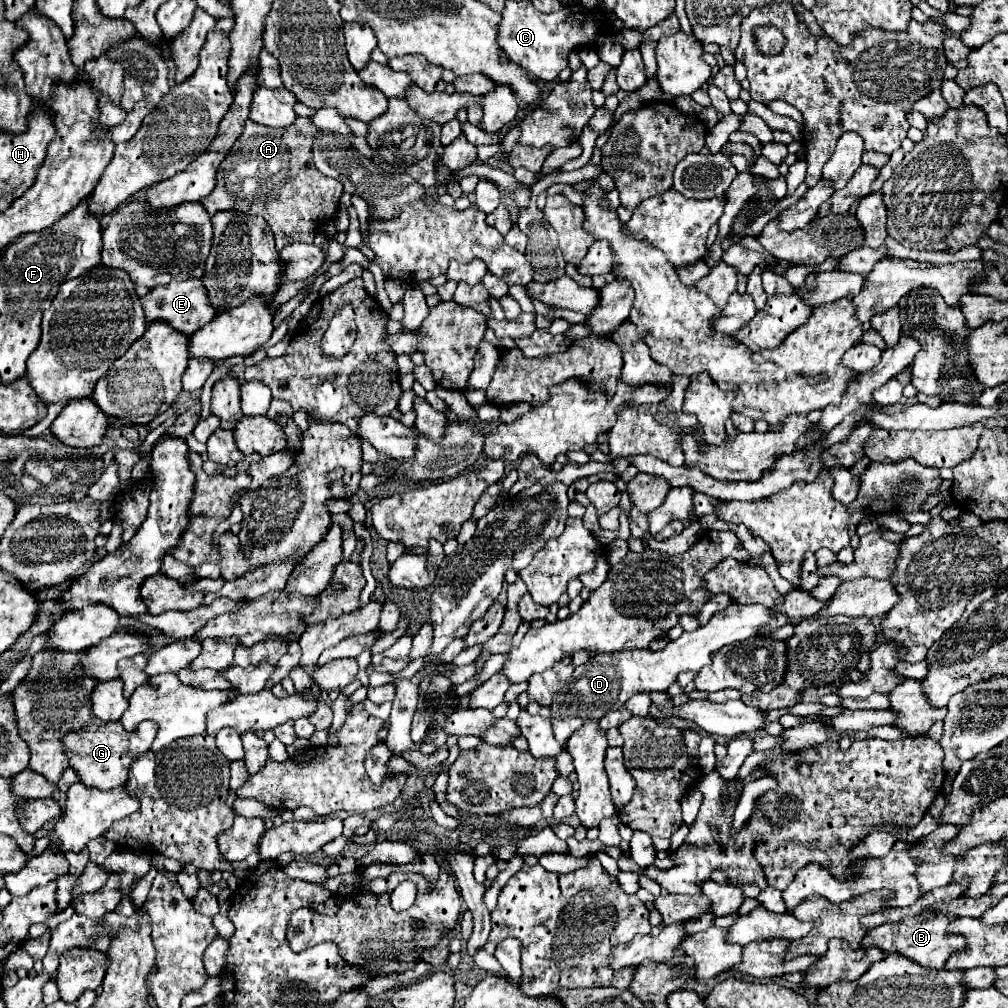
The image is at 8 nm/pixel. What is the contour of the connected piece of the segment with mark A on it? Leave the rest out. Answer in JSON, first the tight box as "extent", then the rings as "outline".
{"extent":[200,117,342,251],"outline":[[[298,117],[292,127],[284,127],[284,129],[264,127],[248,119],[244,133],[232,145],[232,151],[228,153],[222,167],[218,169],[216,189],[200,203],[206,207],[210,215],[214,215],[220,209],[240,209],[244,213],[264,217],[276,237],[278,251],[294,243],[314,243],[314,233],[320,231],[326,223],[334,223],[336,213],[340,209],[340,197],[342,197],[342,181],[322,175],[312,161],[314,159],[312,139],[316,137],[316,133],[318,129],[308,117]]]}

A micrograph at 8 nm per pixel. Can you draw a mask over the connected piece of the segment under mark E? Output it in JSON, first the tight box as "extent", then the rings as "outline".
{"extent":[142,279,216,335],"outline":[[[186,279],[180,283],[168,283],[168,287],[154,287],[146,297],[142,297],[142,303],[144,313],[148,315],[148,323],[164,319],[174,329],[186,335],[194,335],[200,327],[204,327],[204,323],[208,323],[216,315],[216,309],[208,303],[208,291],[200,279]]]}

